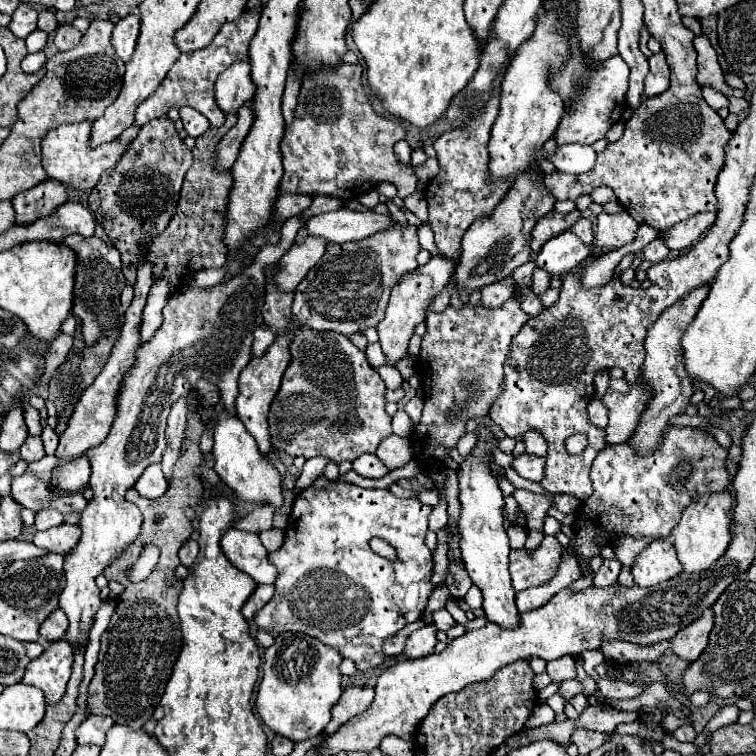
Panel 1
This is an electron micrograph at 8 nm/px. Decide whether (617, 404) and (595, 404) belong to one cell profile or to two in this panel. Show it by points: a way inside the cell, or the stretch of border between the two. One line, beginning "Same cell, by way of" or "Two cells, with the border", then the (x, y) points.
Two cells, with the border (602, 399), (605, 403), (605, 406), (607, 407), (607, 410), (609, 411), (609, 421), (605, 429)

